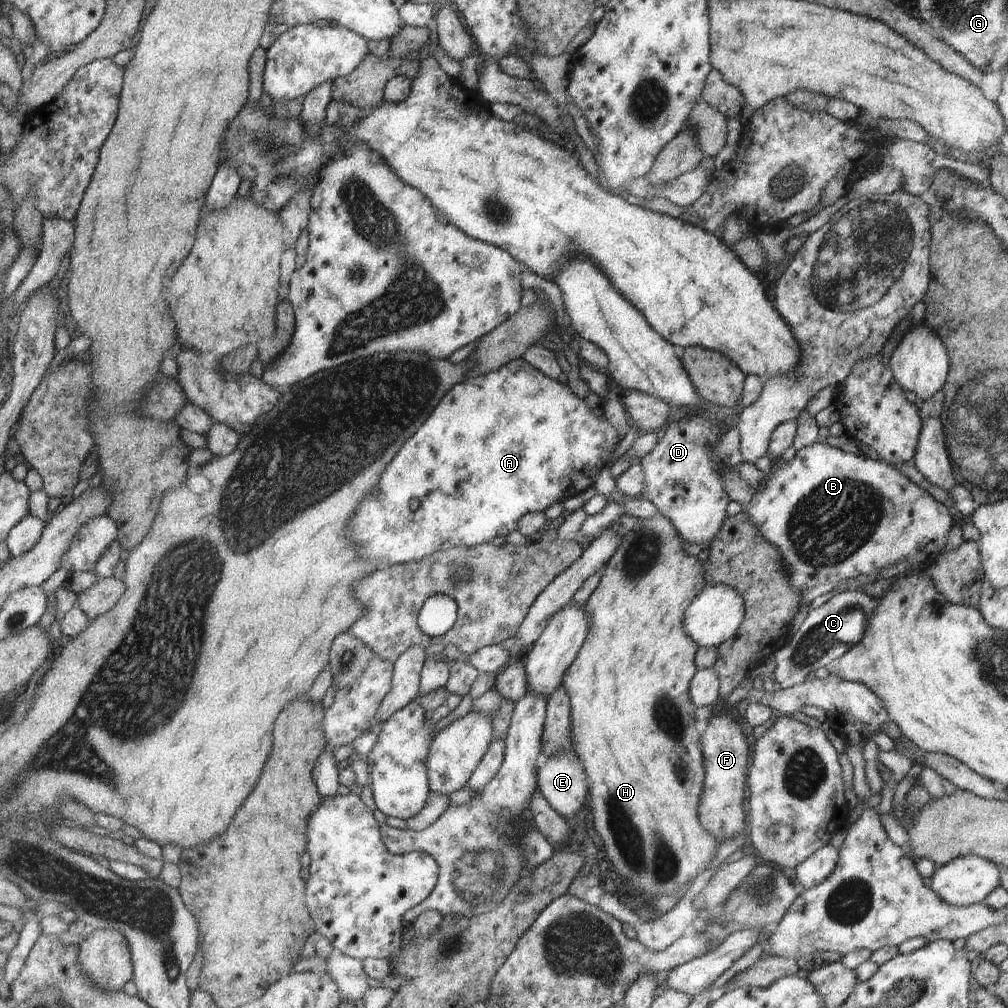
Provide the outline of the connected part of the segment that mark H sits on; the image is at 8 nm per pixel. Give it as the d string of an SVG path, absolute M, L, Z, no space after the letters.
M657 512L652 517L639 519L635 528L628 531L622 538L617 552L613 558L604 566L601 571L601 580L596 589L585 602L586 613L590 618L590 629L586 642L582 646L578 657L575 659L570 670L564 679L565 688L570 694L574 750L582 761L586 774L591 776L589 783L591 800L589 806L595 812L595 829L601 834L604 848L611 858L617 873L633 884L634 895L638 899L649 900L652 902L665 894L673 894L677 888L685 886L687 888L697 874L703 871L703 868L709 860L715 856L715 839L711 834L703 830L698 821L699 794L702 794L701 782L704 782L703 769L701 766L701 753L697 748L699 734L695 732L695 705L690 697L690 684L694 680L695 671L695 653L698 645L695 639L687 634L684 627L686 610L690 608L694 598L704 589L703 564L695 555L689 556L683 548L684 538L679 534L676 526L662 513Z

